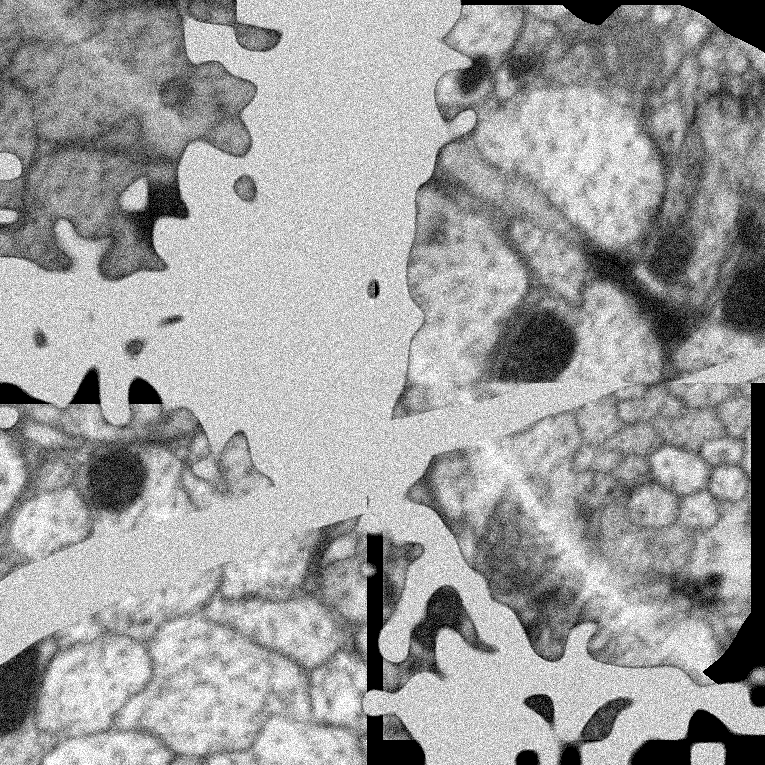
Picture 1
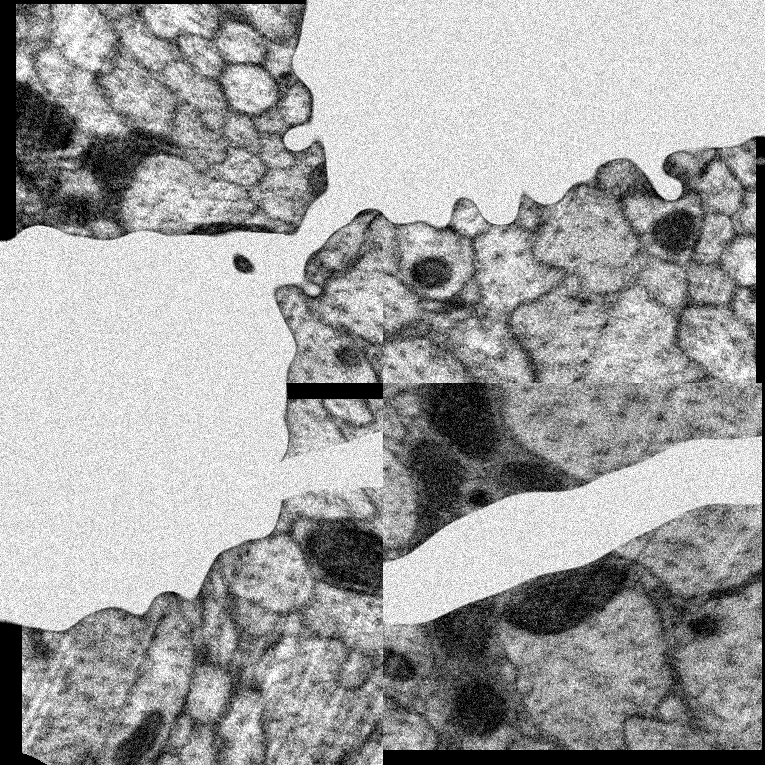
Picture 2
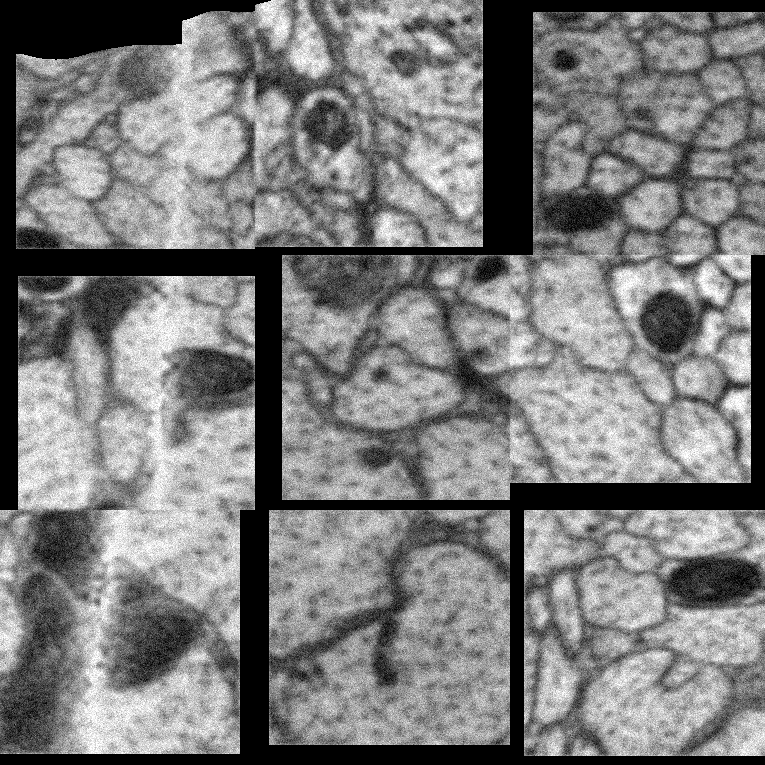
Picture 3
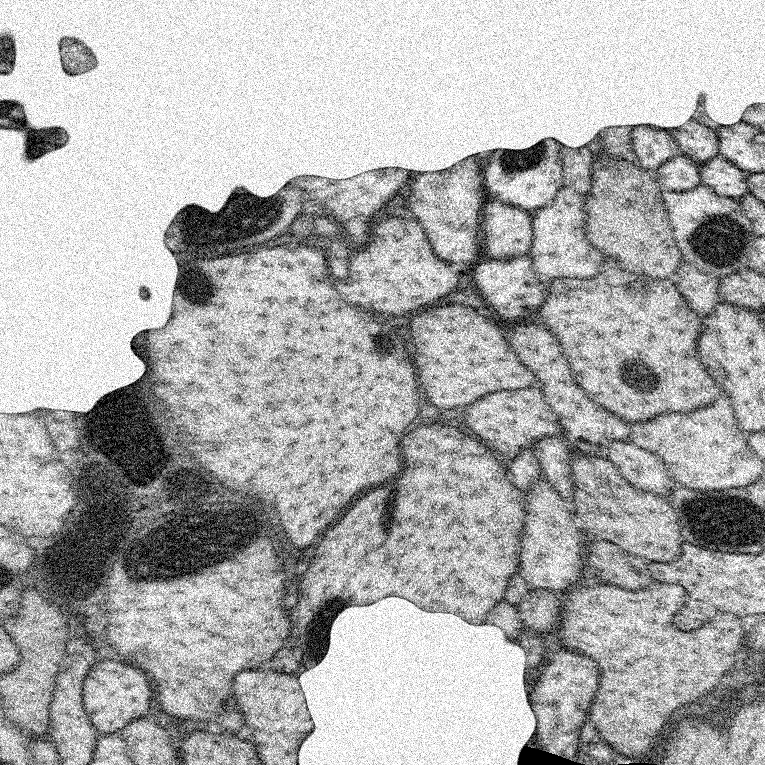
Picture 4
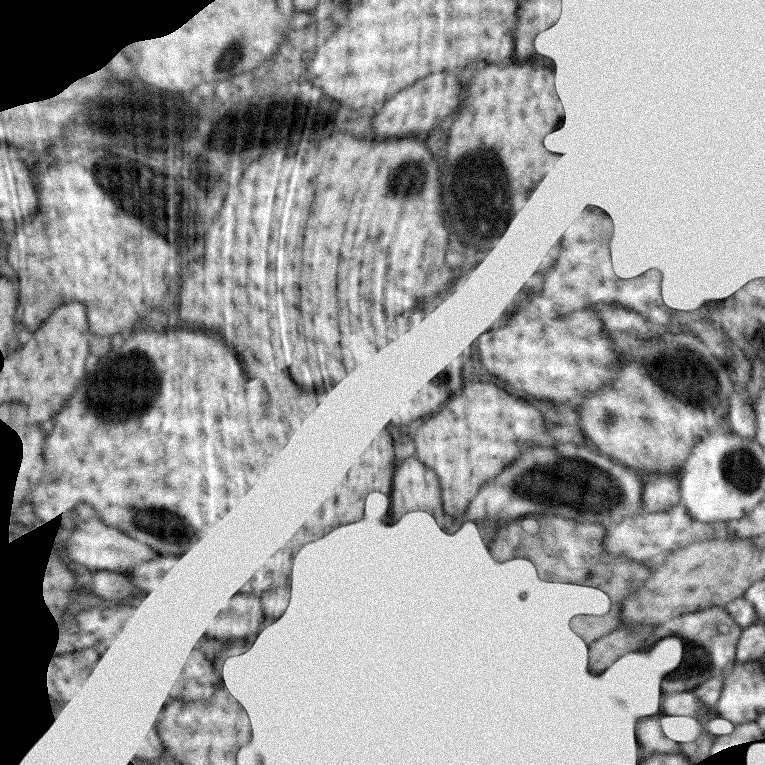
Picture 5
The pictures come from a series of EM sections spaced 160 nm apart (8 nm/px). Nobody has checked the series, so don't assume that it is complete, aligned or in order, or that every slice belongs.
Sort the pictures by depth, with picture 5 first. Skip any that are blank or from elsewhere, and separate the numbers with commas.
5, 4, 3, 2, 1

